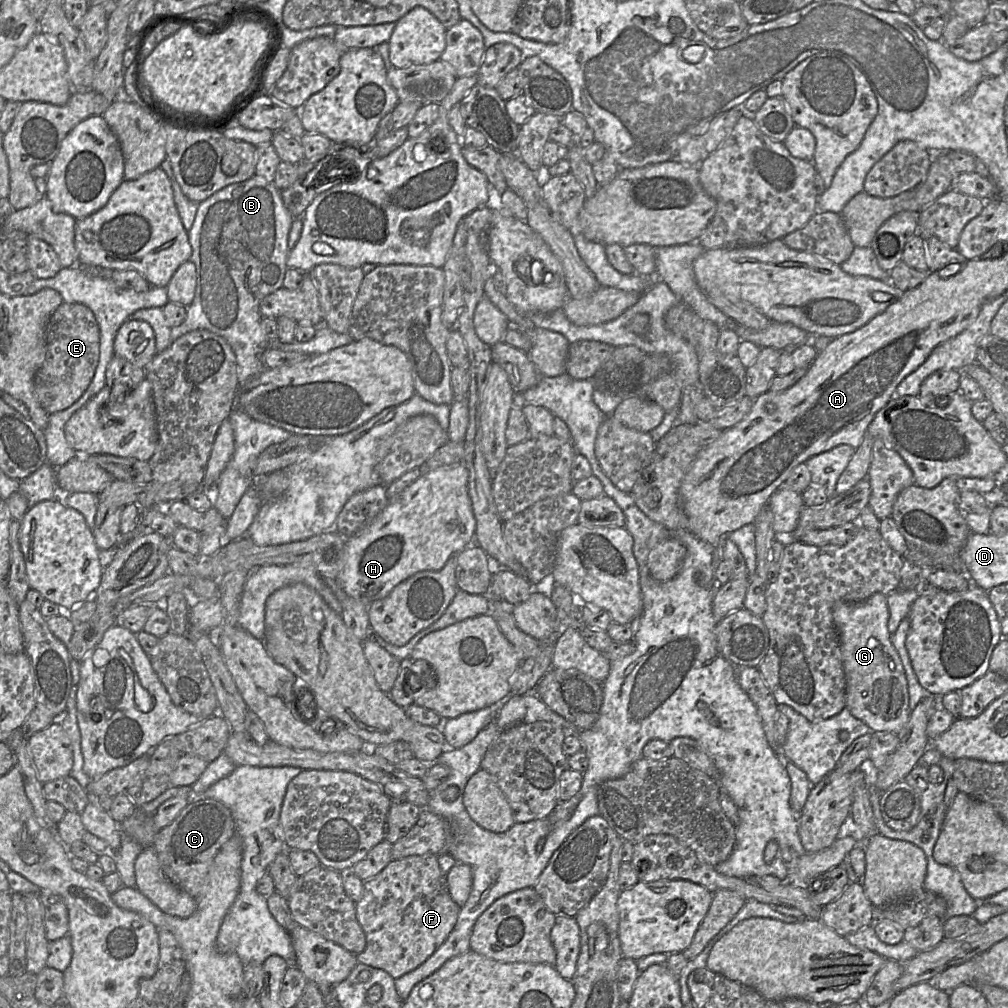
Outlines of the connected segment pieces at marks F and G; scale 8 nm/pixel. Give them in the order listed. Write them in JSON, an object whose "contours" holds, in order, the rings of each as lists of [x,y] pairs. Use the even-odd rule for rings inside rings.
{"contours":[[[[434,854],[392,860],[379,874],[364,881],[363,896],[356,903],[356,916],[366,936],[366,947],[357,961],[386,971],[397,979],[423,964],[453,930],[460,908],[451,898],[445,876]]],[[[877,592],[860,602],[838,601],[833,605],[832,613],[840,638],[846,707],[872,731],[897,735],[908,722],[912,711],[905,670],[888,631],[887,597]]]]}

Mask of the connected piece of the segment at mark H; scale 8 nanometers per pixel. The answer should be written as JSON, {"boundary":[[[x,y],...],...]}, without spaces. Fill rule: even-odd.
{"boundary":[[[463,463],[425,470],[403,492],[388,500],[387,506],[363,531],[349,537],[344,565],[336,582],[345,594],[367,605],[381,600],[401,582],[422,571],[439,571],[446,562],[475,541],[476,521],[468,494],[468,470]]]}

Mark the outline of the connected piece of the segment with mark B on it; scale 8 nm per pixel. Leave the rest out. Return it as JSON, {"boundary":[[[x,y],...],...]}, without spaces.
{"boundary":[[[164,160],[160,164],[160,168],[166,172],[171,181],[177,210],[185,229],[188,231],[188,239],[192,247],[190,260],[196,266],[197,282],[194,299],[187,307],[186,318],[180,326],[170,327],[166,322],[163,308],[159,307],[139,309],[129,318],[146,321],[150,324],[155,334],[156,353],[163,352],[176,339],[190,331],[209,330],[223,337],[233,349],[237,361],[237,378],[240,390],[244,383],[249,382],[250,379],[266,369],[261,355],[268,347],[316,355],[327,353],[353,341],[349,333],[338,333],[325,325],[317,326],[314,337],[307,342],[294,341],[285,344],[278,339],[269,340],[267,338],[262,327],[263,316],[259,306],[264,297],[283,286],[284,275],[288,268],[286,264],[289,254],[288,236],[294,220],[283,203],[281,191],[273,182],[255,174],[248,180],[227,185],[200,203],[190,200],[184,195],[174,177],[169,160]]]}

